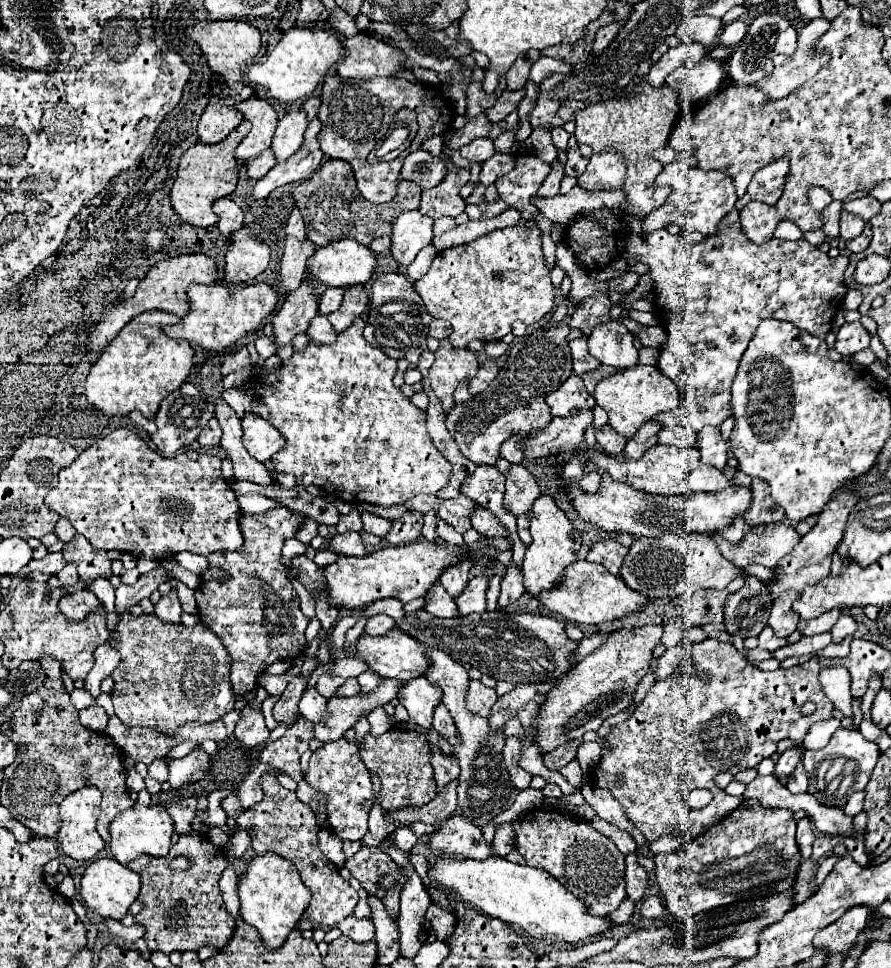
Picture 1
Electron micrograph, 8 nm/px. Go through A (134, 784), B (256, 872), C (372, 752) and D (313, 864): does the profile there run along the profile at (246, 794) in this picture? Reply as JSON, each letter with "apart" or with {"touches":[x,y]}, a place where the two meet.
{"A":"apart","B":"apart","C":"apart","D":{"touches":[262,789]}}

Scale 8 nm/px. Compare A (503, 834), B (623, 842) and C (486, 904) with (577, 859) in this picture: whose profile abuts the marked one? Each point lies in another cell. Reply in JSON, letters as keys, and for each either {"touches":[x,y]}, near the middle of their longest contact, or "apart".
{"A":{"touches":[515,835]},"B":{"touches":[608,837]},"C":{"touches":[567,890]}}

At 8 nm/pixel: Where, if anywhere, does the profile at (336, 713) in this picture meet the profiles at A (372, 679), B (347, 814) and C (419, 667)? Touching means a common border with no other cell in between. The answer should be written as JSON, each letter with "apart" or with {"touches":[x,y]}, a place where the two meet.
{"A":{"touches":[373,689]},"B":{"touches":[333,740]},"C":{"touches":[393,679]}}

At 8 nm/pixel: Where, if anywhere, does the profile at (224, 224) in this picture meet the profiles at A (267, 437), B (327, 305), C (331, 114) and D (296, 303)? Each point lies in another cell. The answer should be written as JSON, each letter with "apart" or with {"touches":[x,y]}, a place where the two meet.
{"A":"apart","B":"apart","C":"apart","D":"apart"}

